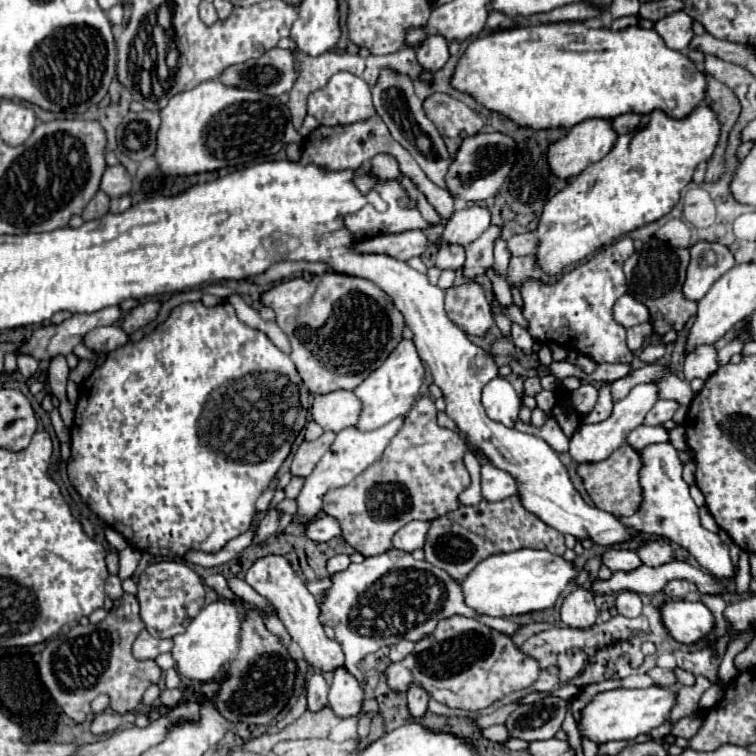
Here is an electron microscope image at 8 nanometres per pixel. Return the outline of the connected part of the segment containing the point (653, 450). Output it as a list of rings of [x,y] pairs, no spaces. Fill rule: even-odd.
[[[659,443],[659,445],[647,445],[641,451],[641,459],[645,467],[641,469],[640,483],[643,487],[644,501],[639,507],[639,511],[631,517],[619,517],[621,525],[625,525],[629,531],[637,533],[651,533],[665,537],[681,547],[685,547],[697,561],[699,565],[715,575],[721,581],[733,581],[737,575],[737,567],[731,559],[729,545],[721,541],[717,533],[711,533],[701,527],[699,515],[697,515],[697,505],[689,495],[689,485],[681,477],[681,459],[677,449],[671,443]]]

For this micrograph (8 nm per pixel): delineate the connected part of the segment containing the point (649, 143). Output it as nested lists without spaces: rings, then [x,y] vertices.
[[[701,103],[699,107],[693,109],[691,115],[683,119],[673,119],[665,111],[649,113],[643,131],[639,129],[633,135],[621,135],[607,157],[589,165],[583,173],[579,173],[573,181],[569,181],[569,185],[563,191],[559,191],[555,197],[551,197],[545,203],[537,227],[537,237],[541,239],[535,251],[539,267],[547,273],[559,273],[563,267],[579,259],[585,259],[599,247],[609,245],[613,239],[627,235],[629,231],[667,215],[677,205],[683,187],[691,183],[697,165],[713,157],[719,137],[721,137],[721,121],[717,119],[717,113],[709,105]]]

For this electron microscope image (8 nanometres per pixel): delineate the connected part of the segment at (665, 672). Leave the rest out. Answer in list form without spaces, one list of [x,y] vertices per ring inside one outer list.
[[[655,667],[653,671],[649,671],[649,675],[653,677],[655,685],[659,687],[673,687],[677,683],[677,675],[673,669],[661,669],[661,667]]]

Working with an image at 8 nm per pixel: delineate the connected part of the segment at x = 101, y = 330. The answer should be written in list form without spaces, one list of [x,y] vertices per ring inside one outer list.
[[[119,325],[97,327],[97,329],[89,331],[89,335],[85,335],[83,343],[97,353],[109,353],[109,351],[115,351],[115,349],[123,347],[125,343],[129,343],[129,335]]]

